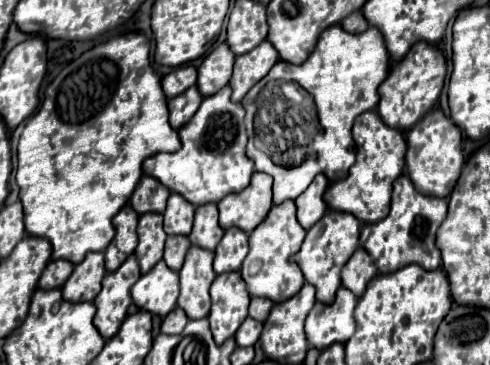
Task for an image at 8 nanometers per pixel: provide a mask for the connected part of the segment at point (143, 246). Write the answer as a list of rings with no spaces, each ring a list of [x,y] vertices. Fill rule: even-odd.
[[[142,214],[138,220],[138,236],[140,242],[134,254],[140,262],[140,272],[146,274],[163,258],[166,232],[162,228],[162,214]]]

